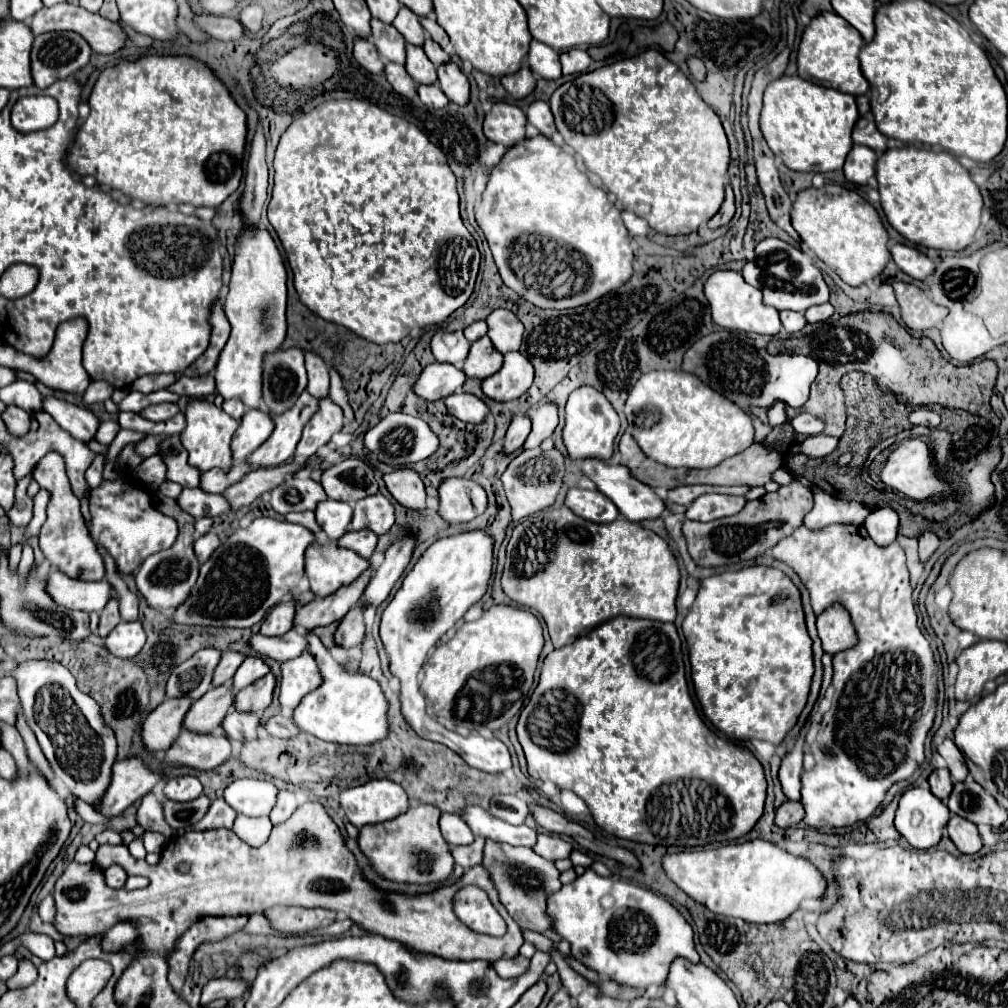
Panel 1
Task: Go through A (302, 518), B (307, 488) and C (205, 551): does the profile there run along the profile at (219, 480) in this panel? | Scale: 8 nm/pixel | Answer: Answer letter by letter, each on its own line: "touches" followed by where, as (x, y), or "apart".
A: apart
B: apart
C: apart

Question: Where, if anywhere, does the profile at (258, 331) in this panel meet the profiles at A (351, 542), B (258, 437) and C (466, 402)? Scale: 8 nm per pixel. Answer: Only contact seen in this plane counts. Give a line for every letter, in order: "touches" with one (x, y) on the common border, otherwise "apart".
A: apart
B: touches (254, 407)
C: apart

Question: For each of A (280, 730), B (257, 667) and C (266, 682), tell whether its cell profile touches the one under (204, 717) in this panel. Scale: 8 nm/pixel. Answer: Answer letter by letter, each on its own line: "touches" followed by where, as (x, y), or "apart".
A: apart
B: touches (232, 687)
C: touches (232, 699)

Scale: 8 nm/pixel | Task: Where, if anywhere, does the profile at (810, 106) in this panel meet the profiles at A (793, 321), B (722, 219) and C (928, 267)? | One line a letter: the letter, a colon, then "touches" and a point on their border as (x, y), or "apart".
A: apart
B: apart
C: apart

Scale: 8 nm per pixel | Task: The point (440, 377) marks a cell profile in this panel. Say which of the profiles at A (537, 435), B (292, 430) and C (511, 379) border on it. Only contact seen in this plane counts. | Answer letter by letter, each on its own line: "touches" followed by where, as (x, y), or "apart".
A: apart
B: apart
C: apart

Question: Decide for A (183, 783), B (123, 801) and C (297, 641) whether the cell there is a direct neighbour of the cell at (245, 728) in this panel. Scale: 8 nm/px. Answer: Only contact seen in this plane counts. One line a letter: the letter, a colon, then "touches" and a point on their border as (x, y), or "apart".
A: apart
B: apart
C: apart

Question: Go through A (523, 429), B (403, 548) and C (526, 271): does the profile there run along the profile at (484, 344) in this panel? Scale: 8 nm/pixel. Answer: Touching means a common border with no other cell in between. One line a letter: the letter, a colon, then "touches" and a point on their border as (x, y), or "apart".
A: apart
B: apart
C: apart

